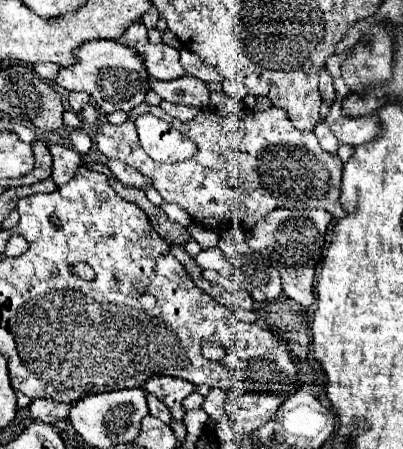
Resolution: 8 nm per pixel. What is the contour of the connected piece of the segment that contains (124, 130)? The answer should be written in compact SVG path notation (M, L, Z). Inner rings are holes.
M144 102L130 112L124 124L102 124L94 140L106 158L122 160L148 176L164 202L180 204L198 224L210 228L224 228L224 224L252 228L256 220L276 208L324 208L336 220L344 216L338 200L342 174L340 158L322 150L314 132L296 130L284 108L238 108L230 116L216 116L212 110L204 110L194 120L180 122L168 116L160 106ZM140 114L154 114L166 120L188 136L198 146L198 152L182 162L152 160L142 150L134 126Z

